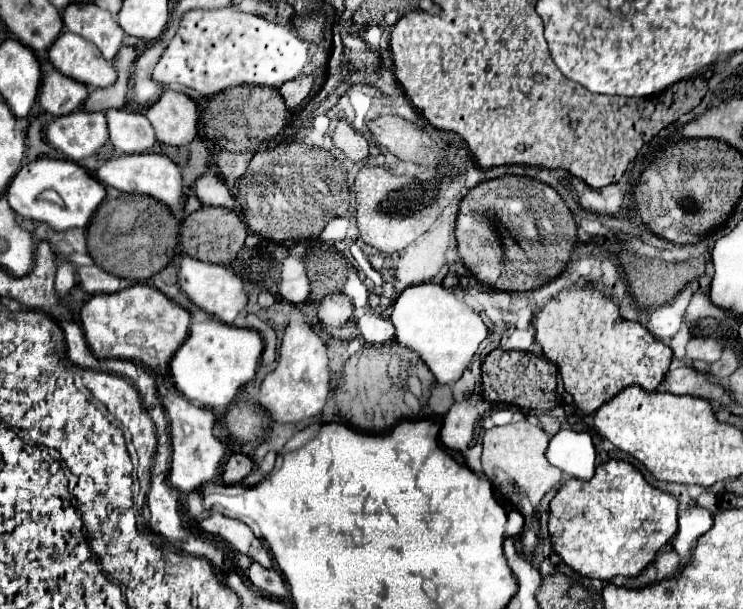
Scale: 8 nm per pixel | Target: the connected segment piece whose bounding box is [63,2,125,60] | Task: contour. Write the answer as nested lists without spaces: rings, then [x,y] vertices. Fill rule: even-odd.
[[[93,2],[69,4],[63,10],[63,24],[65,30],[93,42],[107,60],[115,58],[125,36],[117,18],[111,16],[107,10],[101,10]]]

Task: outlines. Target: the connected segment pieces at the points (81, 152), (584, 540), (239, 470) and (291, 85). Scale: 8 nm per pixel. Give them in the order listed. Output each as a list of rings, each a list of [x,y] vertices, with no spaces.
[[[79,110],[65,118],[55,118],[47,126],[47,140],[71,162],[95,156],[109,140],[105,114]]]
[[[623,460],[597,466],[591,480],[567,480],[549,510],[553,550],[581,576],[597,580],[637,576],[677,532],[677,500],[649,486],[637,468]]]
[[[231,454],[227,464],[225,464],[225,472],[223,472],[223,482],[225,484],[237,484],[241,482],[243,478],[247,478],[253,470],[253,460],[245,454]]]
[[[303,74],[299,78],[293,78],[293,80],[285,82],[279,88],[279,94],[283,96],[283,100],[285,100],[285,104],[289,108],[295,108],[295,106],[299,106],[309,96],[309,92],[313,88],[313,82],[315,82],[313,74]]]

